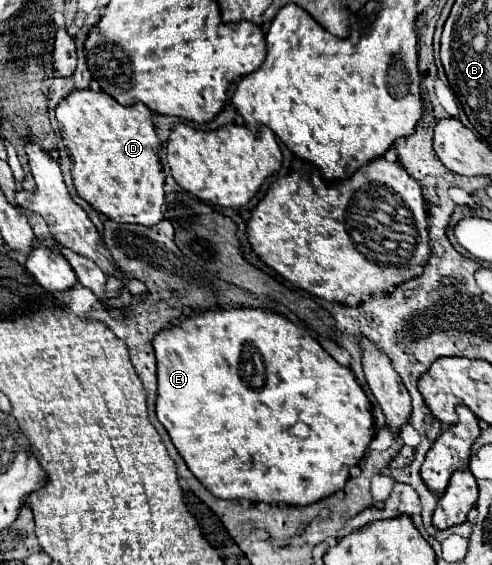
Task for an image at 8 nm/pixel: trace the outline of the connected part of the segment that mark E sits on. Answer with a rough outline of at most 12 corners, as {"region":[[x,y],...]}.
{"region":[[254,307],[156,333],[158,421],[220,499],[310,505],[374,437]]}

